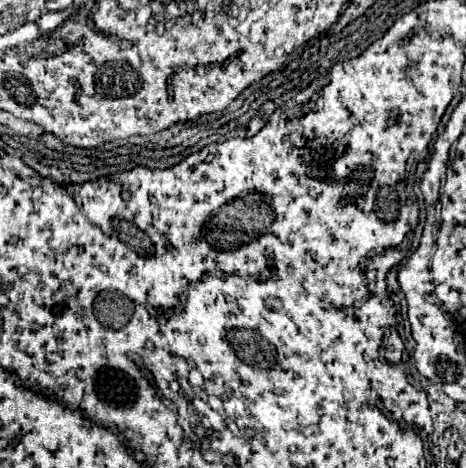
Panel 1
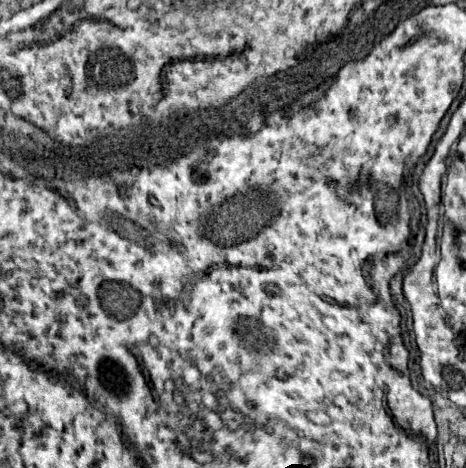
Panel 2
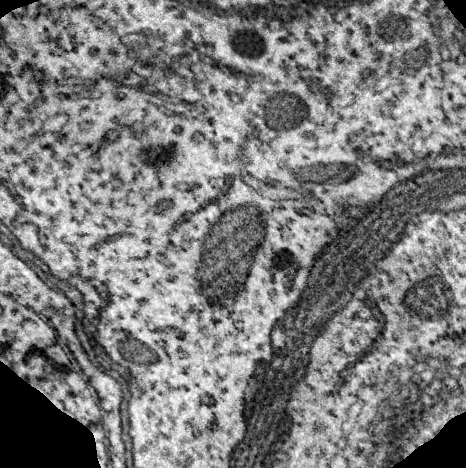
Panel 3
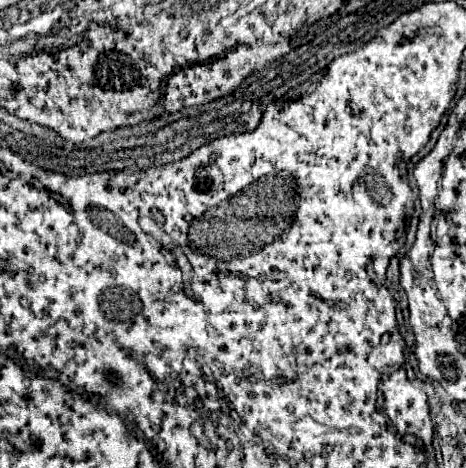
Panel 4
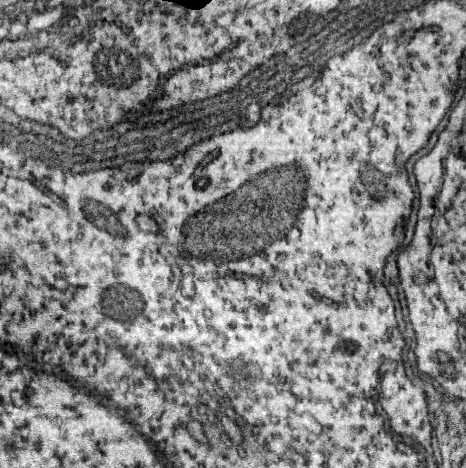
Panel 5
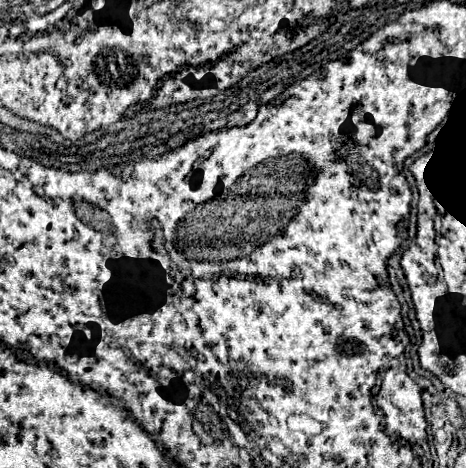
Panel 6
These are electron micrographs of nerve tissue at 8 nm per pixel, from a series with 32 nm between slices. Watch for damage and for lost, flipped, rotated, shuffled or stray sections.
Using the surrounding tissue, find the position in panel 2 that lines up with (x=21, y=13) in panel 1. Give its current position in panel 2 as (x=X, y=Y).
(x=13, y=2)

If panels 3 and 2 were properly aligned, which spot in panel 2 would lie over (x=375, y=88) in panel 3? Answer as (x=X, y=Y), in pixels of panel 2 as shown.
(x=34, y=264)

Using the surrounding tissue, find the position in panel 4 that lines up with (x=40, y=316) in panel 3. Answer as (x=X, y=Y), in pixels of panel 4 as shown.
(x=432, y=277)

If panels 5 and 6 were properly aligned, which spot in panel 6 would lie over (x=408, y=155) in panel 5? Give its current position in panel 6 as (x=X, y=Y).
(x=406, y=156)

